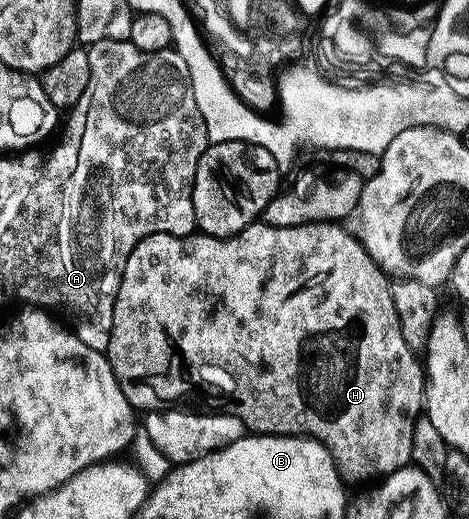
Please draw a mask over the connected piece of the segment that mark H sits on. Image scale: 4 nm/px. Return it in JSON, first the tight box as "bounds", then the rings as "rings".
{"bounds":[109,221,427,482],"rings":[[[328,221],[295,227],[254,223],[231,237],[176,237],[170,233],[152,233],[134,247],[125,264],[125,270],[121,272],[109,332],[109,366],[134,410],[152,410],[157,393],[165,393],[169,389],[169,368],[177,369],[182,365],[195,384],[202,385],[205,389],[218,389],[233,400],[227,405],[228,412],[238,417],[245,424],[246,430],[271,437],[313,438],[331,455],[342,482],[369,481],[372,477],[381,479],[396,469],[406,468],[412,462],[412,432],[415,431],[415,423],[422,412],[427,388],[422,362],[420,365],[409,350],[409,341],[405,338],[408,336],[401,327],[401,316],[397,314],[395,293],[393,297],[389,284],[390,278],[374,263],[369,252],[350,236],[348,230],[340,224]]]}

